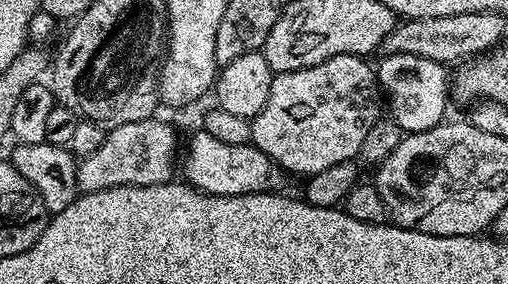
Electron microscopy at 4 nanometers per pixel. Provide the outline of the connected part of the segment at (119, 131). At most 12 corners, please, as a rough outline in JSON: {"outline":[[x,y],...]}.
{"outline":[[150,118],[109,128],[77,166],[82,193],[159,186],[177,132]]}

